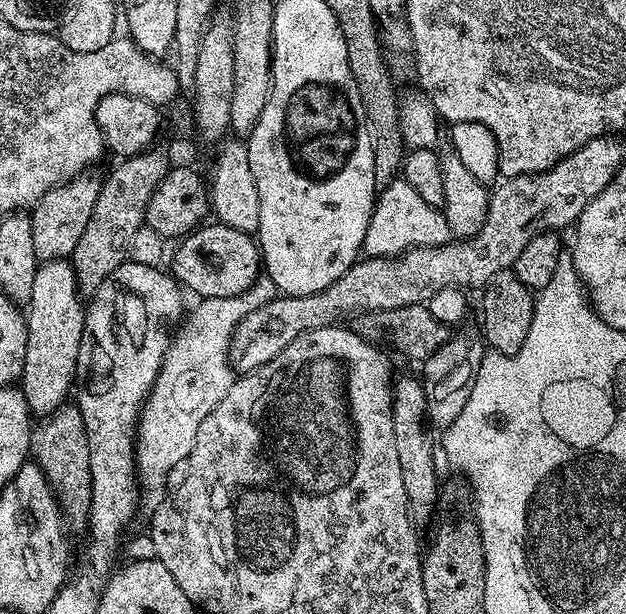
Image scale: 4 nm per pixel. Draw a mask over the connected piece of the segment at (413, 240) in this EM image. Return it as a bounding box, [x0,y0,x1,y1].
[362,177,451,259]

